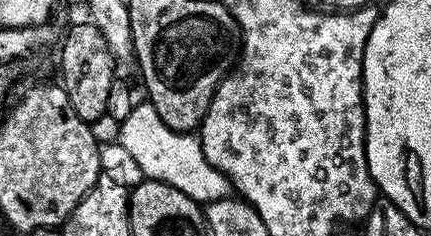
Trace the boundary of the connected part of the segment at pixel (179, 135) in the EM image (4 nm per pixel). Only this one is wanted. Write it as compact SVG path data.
M142 102L142 106L141 103L134 105L131 116L119 123L119 143L131 152L132 159L142 168L144 177L154 182L171 184L199 204L230 197L229 178L207 162L207 156L203 156L200 137L193 132L167 128L159 112L155 112L152 102Z

